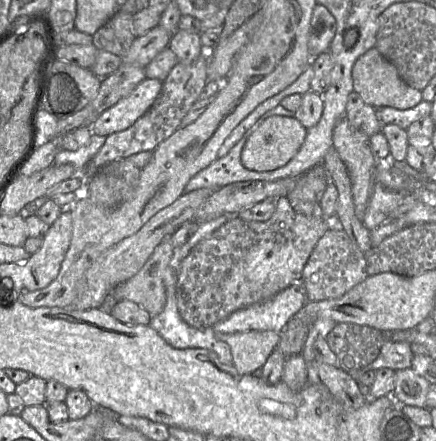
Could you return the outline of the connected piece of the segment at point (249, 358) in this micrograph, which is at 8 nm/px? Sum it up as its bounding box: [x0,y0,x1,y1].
[227,330,280,375]

